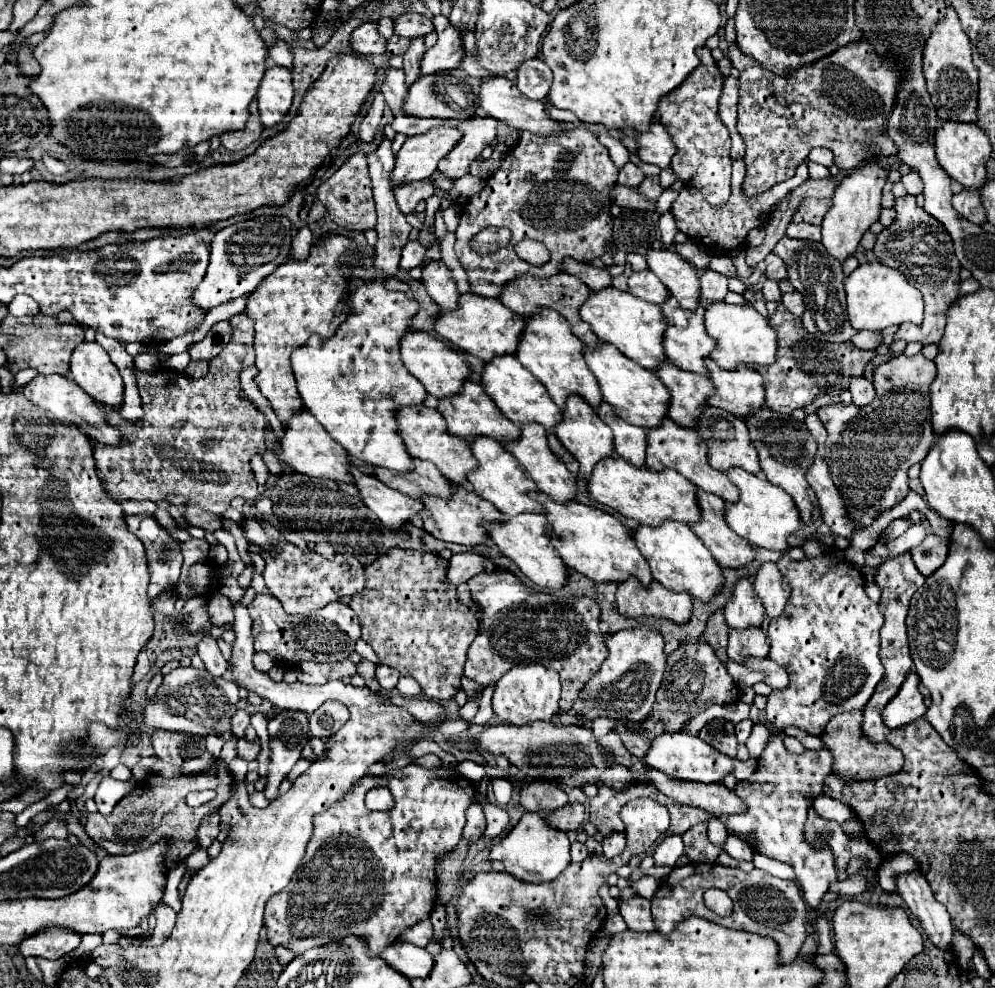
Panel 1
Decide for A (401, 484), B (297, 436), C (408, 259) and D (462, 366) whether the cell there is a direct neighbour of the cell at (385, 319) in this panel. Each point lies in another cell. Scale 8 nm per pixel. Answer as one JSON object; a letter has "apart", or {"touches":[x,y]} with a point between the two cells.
{"A":{"touches":[396,471]},"B":{"touches":[328,433]},"C":"apart","D":{"touches":[406,366]}}

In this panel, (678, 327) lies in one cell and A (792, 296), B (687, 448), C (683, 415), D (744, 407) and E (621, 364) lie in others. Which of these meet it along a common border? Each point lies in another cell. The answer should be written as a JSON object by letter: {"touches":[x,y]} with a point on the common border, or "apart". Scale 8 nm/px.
{"A":"apart","B":"apart","C":{"touches":[686,369]},"D":{"touches":[706,366]},"E":"apart"}

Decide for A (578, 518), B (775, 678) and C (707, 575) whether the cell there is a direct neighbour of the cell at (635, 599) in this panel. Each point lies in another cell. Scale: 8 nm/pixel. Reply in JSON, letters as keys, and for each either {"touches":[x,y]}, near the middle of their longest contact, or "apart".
{"A":{"touches":[638,581]},"B":"apart","C":{"touches":[672,590]}}

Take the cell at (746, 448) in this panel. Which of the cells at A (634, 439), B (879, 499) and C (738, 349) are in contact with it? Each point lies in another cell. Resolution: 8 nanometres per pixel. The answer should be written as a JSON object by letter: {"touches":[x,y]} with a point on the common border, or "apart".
{"A":"apart","B":"apart","C":"apart"}

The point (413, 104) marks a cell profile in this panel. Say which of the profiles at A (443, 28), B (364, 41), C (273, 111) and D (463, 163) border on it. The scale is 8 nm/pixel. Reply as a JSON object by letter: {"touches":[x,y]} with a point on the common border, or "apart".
{"A":{"touches":[440,70]},"B":"apart","C":"apart","D":{"touches":[465,118]}}

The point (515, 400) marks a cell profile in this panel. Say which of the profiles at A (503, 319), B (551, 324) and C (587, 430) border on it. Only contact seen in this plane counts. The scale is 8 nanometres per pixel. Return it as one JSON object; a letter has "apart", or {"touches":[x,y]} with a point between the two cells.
{"A":{"touches":[500,355]},"B":{"touches":[539,381]},"C":{"touches":[561,418]}}

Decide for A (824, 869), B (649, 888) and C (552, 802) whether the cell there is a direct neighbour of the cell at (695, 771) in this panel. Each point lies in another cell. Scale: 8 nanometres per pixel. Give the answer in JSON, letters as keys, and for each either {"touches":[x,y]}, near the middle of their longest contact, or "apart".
{"A":{"touches":[751,774]},"B":"apart","C":"apart"}

